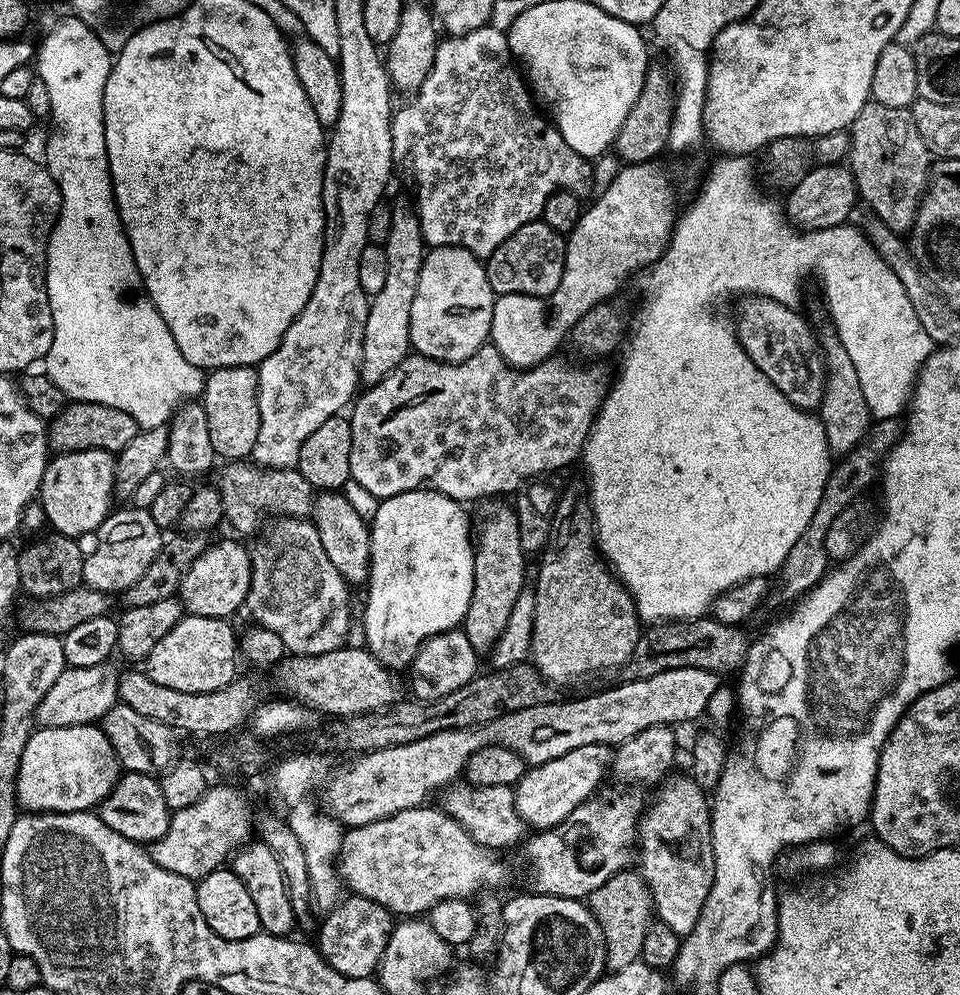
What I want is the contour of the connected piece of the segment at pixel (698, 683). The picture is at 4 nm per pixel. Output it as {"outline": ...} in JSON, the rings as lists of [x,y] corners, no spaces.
{"outline":[[[679,668],[678,670],[662,670],[662,674],[654,674],[654,678],[641,680],[624,680],[613,688],[604,688],[601,692],[592,692],[589,696],[580,696],[577,700],[560,700],[530,706],[526,710],[518,710],[506,714],[502,718],[494,718],[494,722],[486,722],[477,728],[455,728],[432,734],[430,738],[420,738],[418,742],[410,742],[402,746],[390,746],[386,750],[374,750],[357,755],[345,768],[331,773],[322,785],[324,791],[324,808],[331,819],[340,823],[345,829],[366,826],[370,822],[378,822],[398,814],[402,810],[418,808],[429,803],[432,795],[439,793],[461,779],[466,762],[478,750],[486,746],[502,746],[514,750],[524,759],[525,765],[545,764],[554,758],[562,758],[562,754],[570,754],[570,750],[578,750],[578,746],[594,746],[606,744],[619,746],[634,734],[642,734],[650,726],[666,724],[688,724],[705,715],[708,711],[710,694],[722,687],[721,673],[697,668]]]}

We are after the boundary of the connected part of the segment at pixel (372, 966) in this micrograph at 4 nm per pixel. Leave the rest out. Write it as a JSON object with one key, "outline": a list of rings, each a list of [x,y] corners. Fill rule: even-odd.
{"outline":[[[348,894],[323,919],[324,937],[318,947],[324,961],[350,978],[375,977],[394,927],[394,913],[378,902]]]}

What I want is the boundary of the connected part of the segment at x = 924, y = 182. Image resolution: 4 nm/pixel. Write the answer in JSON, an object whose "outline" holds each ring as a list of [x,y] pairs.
{"outline":[[[869,100],[849,129],[848,157],[857,191],[874,210],[875,216],[891,231],[907,233],[916,218],[920,199],[927,191],[932,155],[907,108],[892,108]]]}

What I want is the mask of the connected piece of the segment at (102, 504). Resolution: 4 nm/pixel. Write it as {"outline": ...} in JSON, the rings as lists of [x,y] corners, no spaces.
{"outline":[[[78,450],[77,452],[64,452],[51,457],[44,471],[44,477],[40,483],[38,502],[44,508],[45,521],[52,524],[53,533],[81,538],[87,534],[95,533],[100,523],[106,519],[114,508],[112,487],[116,481],[116,457],[106,450]]]}

